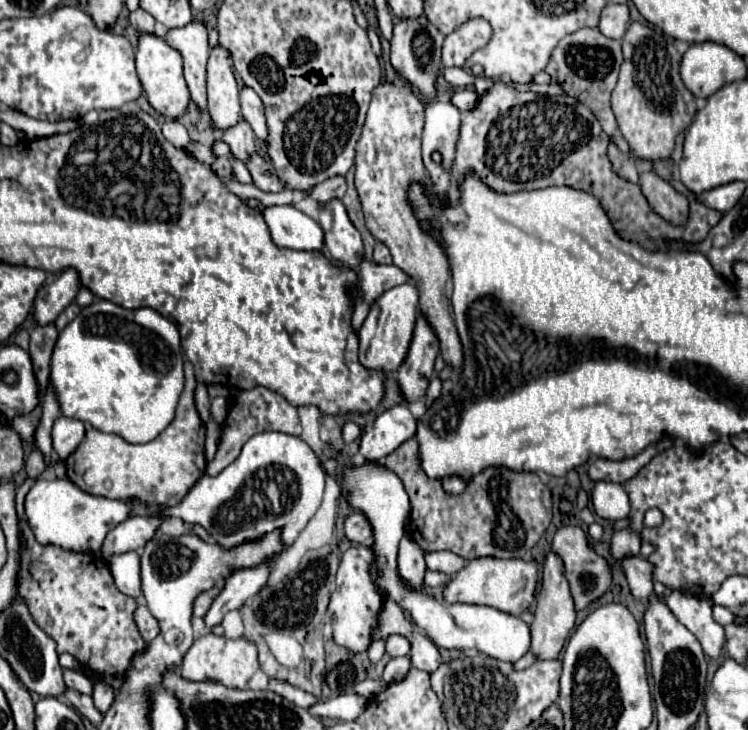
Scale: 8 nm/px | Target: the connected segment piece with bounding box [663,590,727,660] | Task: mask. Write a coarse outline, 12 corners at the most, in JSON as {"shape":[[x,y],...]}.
{"shape":[[673,590],[663,602],[697,636],[705,654],[723,656],[725,628],[711,602]]}

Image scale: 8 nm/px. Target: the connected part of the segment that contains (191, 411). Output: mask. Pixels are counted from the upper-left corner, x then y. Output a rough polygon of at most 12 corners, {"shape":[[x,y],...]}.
{"shape":[[191,362],[147,444],[87,430],[67,476],[95,496],[175,506],[203,476]]}

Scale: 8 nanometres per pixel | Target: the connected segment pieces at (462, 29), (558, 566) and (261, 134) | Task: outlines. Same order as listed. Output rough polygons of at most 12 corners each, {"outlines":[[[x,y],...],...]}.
{"outlines":[[[483,18],[461,24],[445,38],[443,66],[463,68],[493,34]],[[549,552],[531,624],[535,660],[557,658],[575,608],[563,562]],[[241,90],[241,112],[259,140],[267,138],[263,102]]]}

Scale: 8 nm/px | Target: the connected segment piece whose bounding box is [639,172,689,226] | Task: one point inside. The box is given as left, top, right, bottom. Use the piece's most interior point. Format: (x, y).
(670, 205)

